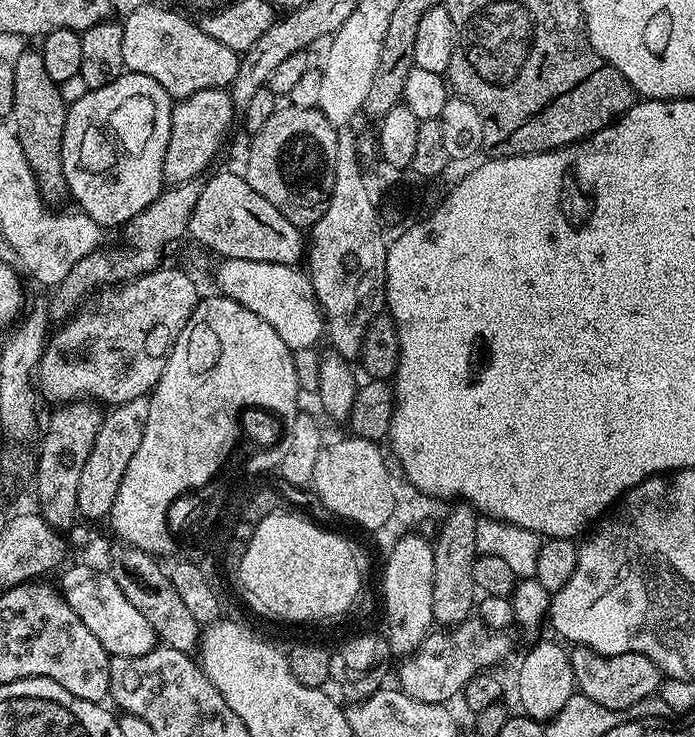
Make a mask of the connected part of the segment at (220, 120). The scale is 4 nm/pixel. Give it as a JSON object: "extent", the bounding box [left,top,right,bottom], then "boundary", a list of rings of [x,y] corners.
{"extent":[164,87,234,185],"boundary":[[[223,87],[202,88],[190,94],[184,99],[177,99],[172,106],[172,117],[170,118],[170,140],[166,146],[164,158],[164,179],[169,185],[181,184],[187,180],[195,180],[201,174],[209,171],[208,163],[216,156],[220,148],[220,139],[228,132],[232,124],[232,112],[234,105],[232,97]]]}

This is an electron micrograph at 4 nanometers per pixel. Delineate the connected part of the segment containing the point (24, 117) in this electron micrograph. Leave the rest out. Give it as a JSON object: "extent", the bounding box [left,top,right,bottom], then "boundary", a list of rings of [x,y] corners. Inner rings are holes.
{"extent":[10,51,69,206],"boundary":[[[39,51],[24,52],[15,57],[14,110],[10,123],[16,129],[16,137],[30,162],[30,170],[38,182],[40,197],[49,205],[56,206],[63,196],[69,195],[68,183],[62,170],[62,134],[68,117],[68,104],[60,93],[60,85],[46,74]]]}

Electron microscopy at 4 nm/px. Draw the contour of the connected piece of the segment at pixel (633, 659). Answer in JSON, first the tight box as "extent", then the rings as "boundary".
{"extent":[570,647,662,714],"boundary":[[[573,647],[570,652],[575,687],[579,695],[594,698],[594,702],[602,706],[610,706],[613,714],[620,710],[631,710],[638,702],[648,696],[659,693],[662,683],[662,673],[658,666],[650,664],[642,654],[622,654],[621,656],[603,656],[589,648]]]}

